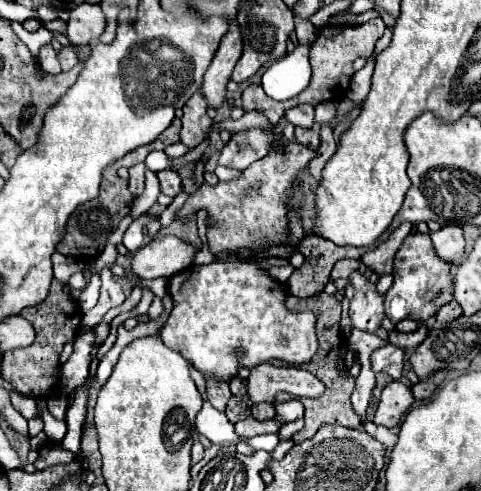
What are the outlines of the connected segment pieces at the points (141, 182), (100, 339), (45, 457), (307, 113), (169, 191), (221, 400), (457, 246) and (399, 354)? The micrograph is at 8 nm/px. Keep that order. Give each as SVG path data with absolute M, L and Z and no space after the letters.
M139 163L129 169L129 191L133 197L139 197L145 187L145 165Z
M101 321L101 323L97 323L97 325L93 327L93 331L95 331L95 341L93 341L93 345L91 345L91 347L95 349L95 347L103 345L103 343L105 343L105 339L109 337L109 333L111 333L111 325Z
M47 443L39 449L41 457L35 461L35 467L41 471L41 469L47 469L51 465L57 465L57 463L69 463L73 461L73 453L71 451L65 451L61 449L59 443Z
M299 105L299 107L293 107L285 113L285 119L289 123L293 123L295 127L313 127L315 121L313 121L313 107L311 105Z
M159 171L157 177L159 177L159 183L161 183L161 191L163 191L165 195L175 197L175 195L179 195L179 193L183 191L179 173L175 173L175 171Z
M207 381L207 397L209 397L209 403L217 409L217 411L225 411L225 405L231 397L231 391L229 391L229 385L227 383L209 383Z
M445 225L439 231L431 233L431 241L433 241L435 253L439 253L443 261L455 263L463 255L463 249L465 249L463 231L457 225Z
M387 345L387 347L375 349L371 353L373 371L385 371L393 379L401 379L403 361L405 361L405 351L399 349L399 347L395 347L395 345Z

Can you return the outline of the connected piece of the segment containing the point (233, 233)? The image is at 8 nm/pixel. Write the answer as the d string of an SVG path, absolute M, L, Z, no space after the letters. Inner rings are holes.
M287 143L287 151L283 155L279 153L267 153L263 159L251 163L241 179L233 179L227 183L217 183L215 187L203 183L183 205L179 211L179 217L191 215L199 209L207 209L209 215L213 215L219 221L217 229L207 231L207 243L211 253L221 251L237 251L243 247L261 245L267 241L283 243L287 239L287 217L285 217L285 199L289 197L293 189L293 181L307 167L315 153L299 143ZM255 181L261 181L261 191L251 191L247 199L243 199L243 191L247 191Z

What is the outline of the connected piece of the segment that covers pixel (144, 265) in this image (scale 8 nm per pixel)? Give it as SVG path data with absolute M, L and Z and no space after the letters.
M165 235L159 241L151 241L133 253L133 271L139 279L171 277L193 265L197 247L175 237Z

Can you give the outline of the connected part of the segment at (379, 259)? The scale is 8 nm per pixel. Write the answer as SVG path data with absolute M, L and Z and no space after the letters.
M401 223L391 235L387 241L383 241L377 249L373 251L367 251L361 261L371 267L373 271L377 271L379 275L385 275L385 273L391 273L393 271L393 259L395 259L395 253L399 251L401 243L405 241L405 237L411 233L413 229L413 223Z

